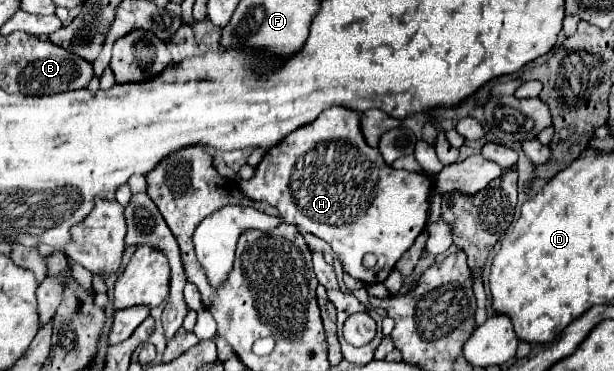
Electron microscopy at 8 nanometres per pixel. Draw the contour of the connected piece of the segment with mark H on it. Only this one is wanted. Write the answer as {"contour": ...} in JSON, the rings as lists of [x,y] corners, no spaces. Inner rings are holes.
{"contour":[[[329,107],[313,123],[289,133],[283,141],[265,153],[251,179],[239,181],[239,187],[249,199],[265,201],[277,207],[279,217],[285,223],[327,241],[335,255],[341,259],[343,271],[367,285],[383,283],[399,257],[423,231],[429,211],[427,199],[431,195],[431,179],[421,173],[411,173],[387,165],[381,157],[381,151],[371,147],[365,137],[361,137],[361,111],[345,107]],[[365,253],[373,253],[377,257],[377,265],[373,269],[363,267],[361,259]]]}

